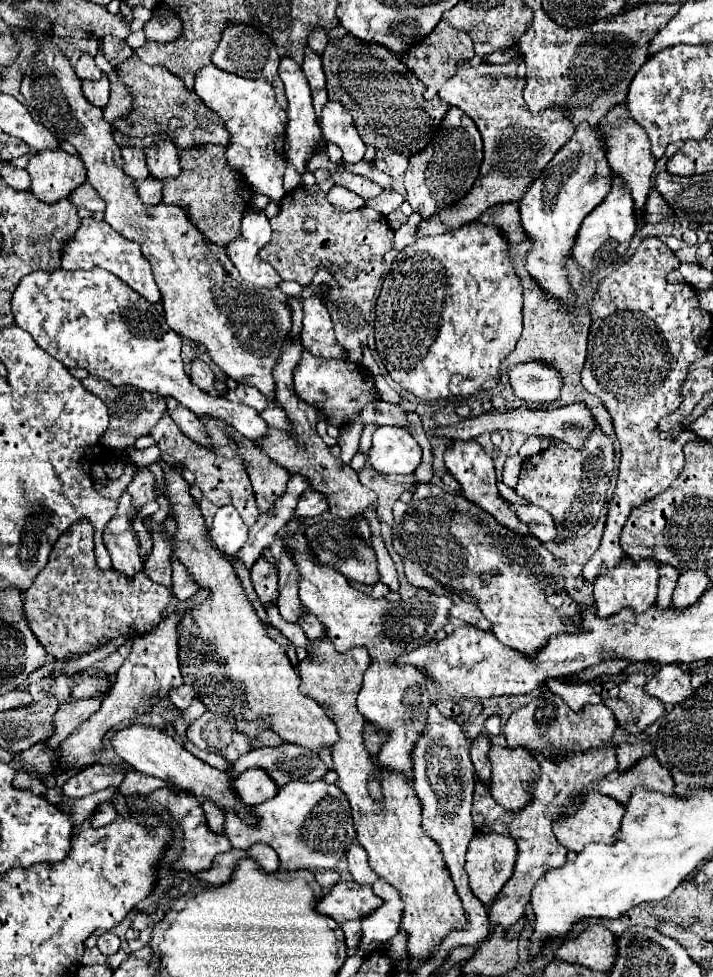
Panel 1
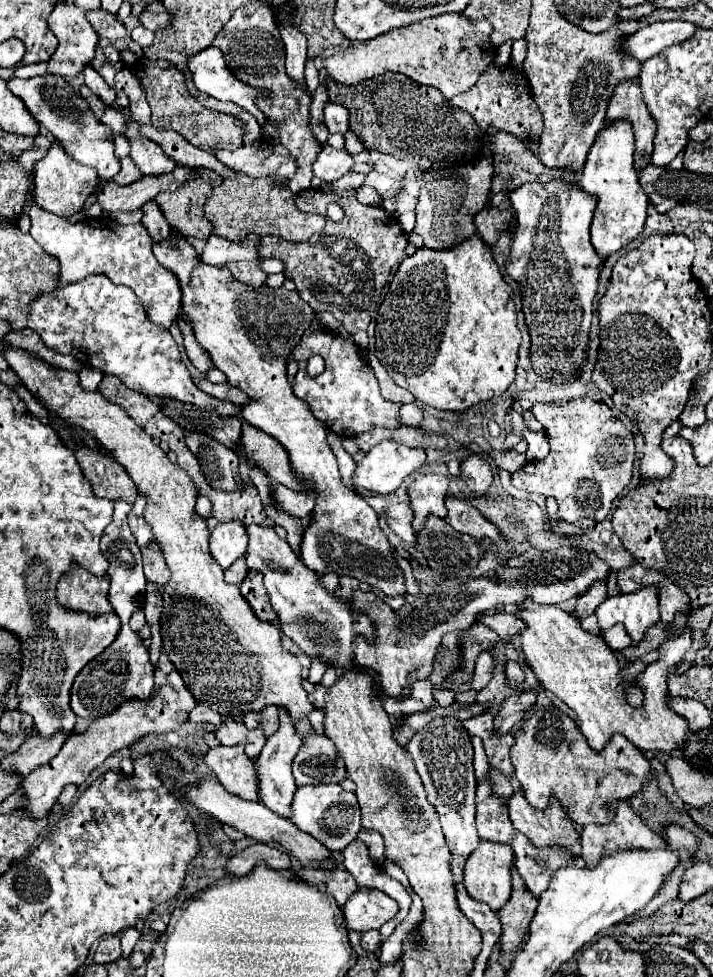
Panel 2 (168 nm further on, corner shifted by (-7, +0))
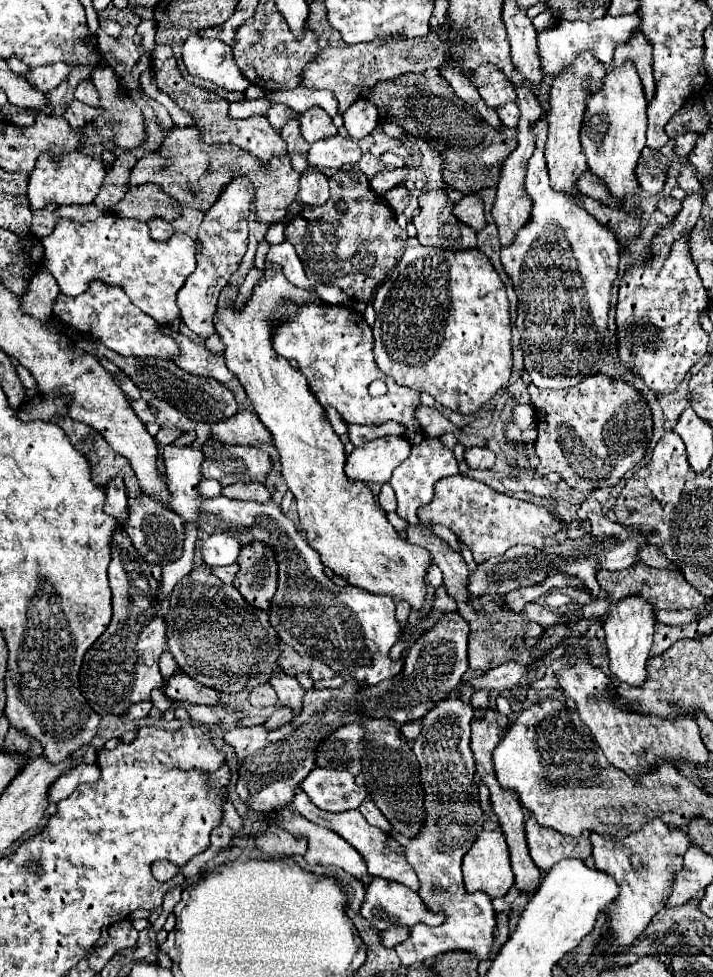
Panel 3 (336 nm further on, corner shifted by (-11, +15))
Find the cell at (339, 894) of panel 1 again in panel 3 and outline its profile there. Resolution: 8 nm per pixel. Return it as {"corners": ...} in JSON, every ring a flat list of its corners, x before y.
{"corners":[[374,877,372,883,366,889,366,899,360,909,362,917,368,919,372,925,376,925,380,931,390,929,392,925,402,925,402,927,414,927,416,923,424,923,428,927,438,927,444,923,444,913,432,913,426,903,420,899,420,895,412,889,406,889,406,885,398,885,380,877]]}

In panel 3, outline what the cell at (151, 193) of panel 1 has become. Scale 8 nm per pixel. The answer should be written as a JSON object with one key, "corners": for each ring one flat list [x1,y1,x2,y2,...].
{"corners":[[160,219,148,221,148,227,150,227,152,239,156,239,156,241,168,241,172,237,172,233,174,233,172,225,168,221,160,221]]}

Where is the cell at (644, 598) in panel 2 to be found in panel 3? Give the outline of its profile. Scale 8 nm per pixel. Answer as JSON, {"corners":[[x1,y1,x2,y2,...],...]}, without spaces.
{"corners":[[626,597,626,601,612,601,610,613,606,615,604,631,608,643,608,657,610,657,610,673,616,681,628,683,632,687,640,687,648,679,646,663,650,659,652,635,654,635,654,609,642,601,642,597]]}

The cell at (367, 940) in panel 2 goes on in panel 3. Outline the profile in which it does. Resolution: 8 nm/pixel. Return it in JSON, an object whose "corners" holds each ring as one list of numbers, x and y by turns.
{"corners":[[394,927,394,929,382,933,382,945,396,947,396,945,404,943,408,937,410,937,410,929,406,929,406,927]]}

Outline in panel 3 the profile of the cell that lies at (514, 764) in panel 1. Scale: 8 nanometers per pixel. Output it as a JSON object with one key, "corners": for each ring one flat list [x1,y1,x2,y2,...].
{"corners":[[526,813,526,841,528,841,530,857,542,873,550,871,560,859,576,857,584,861,592,853,588,831,576,839,562,837,552,829,540,827,534,821,534,817,530,817,530,813]]}

